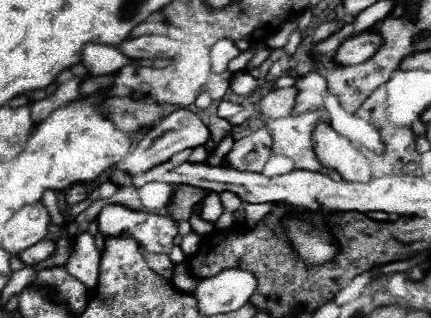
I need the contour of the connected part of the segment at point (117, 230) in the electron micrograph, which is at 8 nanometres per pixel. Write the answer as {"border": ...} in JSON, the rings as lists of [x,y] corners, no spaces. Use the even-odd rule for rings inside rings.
{"border":[[[108,204],[98,214],[98,226],[102,236],[122,236],[124,232],[132,236],[132,210],[120,204]]]}

